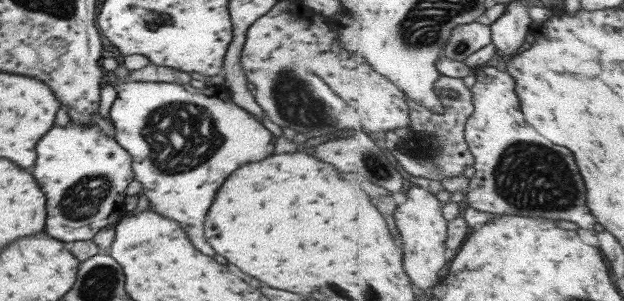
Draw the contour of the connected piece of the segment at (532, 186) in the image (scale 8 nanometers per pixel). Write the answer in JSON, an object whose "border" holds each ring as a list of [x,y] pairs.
{"border":[[[486,65],[476,68],[478,82],[472,85],[475,109],[466,123],[466,140],[476,160],[473,166],[475,176],[470,179],[470,189],[466,194],[468,207],[476,208],[480,212],[490,212],[495,216],[514,214],[514,216],[542,216],[550,220],[570,220],[584,230],[594,230],[596,216],[590,212],[586,204],[586,184],[578,170],[572,150],[546,140],[534,130],[534,126],[526,122],[516,94],[516,79],[508,72]]]}

